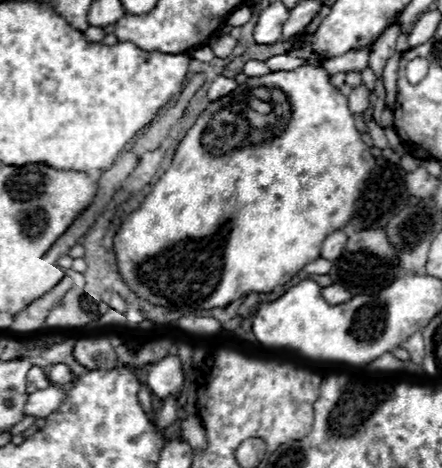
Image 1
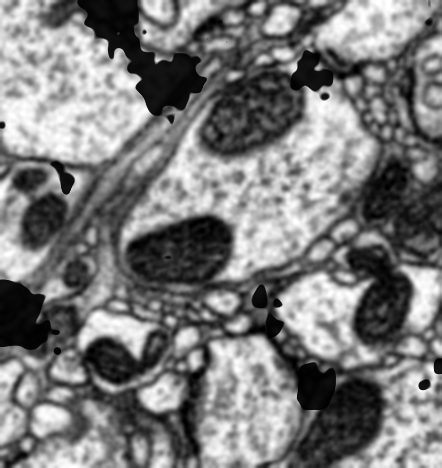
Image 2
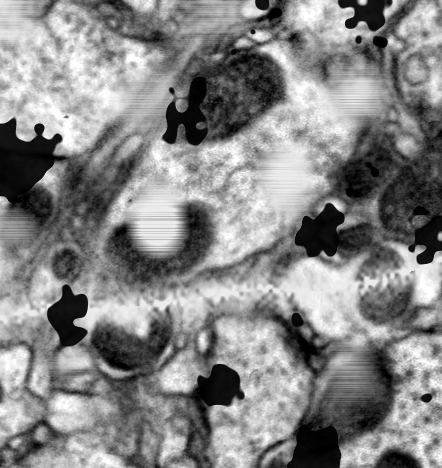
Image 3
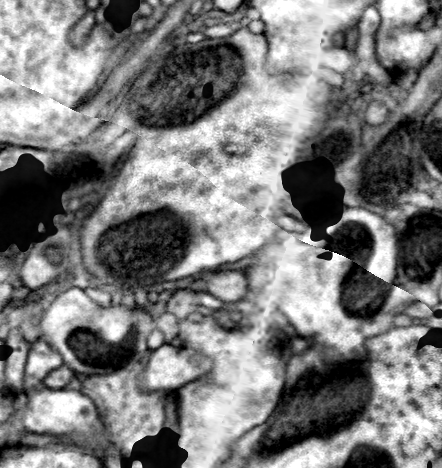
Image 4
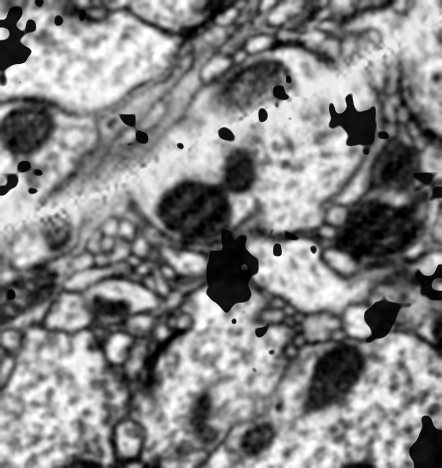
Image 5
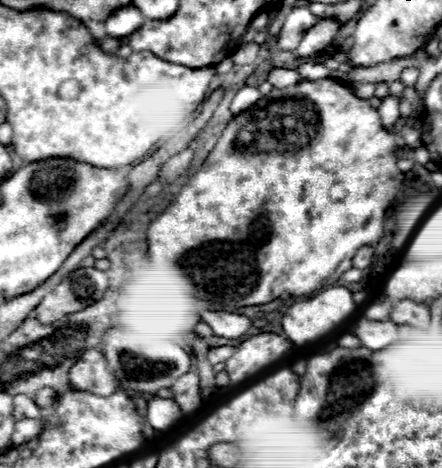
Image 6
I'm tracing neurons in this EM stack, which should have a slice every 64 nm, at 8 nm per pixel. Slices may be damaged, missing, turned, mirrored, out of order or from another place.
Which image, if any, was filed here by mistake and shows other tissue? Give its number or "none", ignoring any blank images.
none

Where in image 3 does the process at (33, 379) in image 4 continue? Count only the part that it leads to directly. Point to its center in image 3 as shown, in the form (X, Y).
(73, 357)

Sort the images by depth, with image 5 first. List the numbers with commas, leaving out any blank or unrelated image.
5, 6, 1, 2, 3, 4

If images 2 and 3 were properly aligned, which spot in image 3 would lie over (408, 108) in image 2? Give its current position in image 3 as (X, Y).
(390, 85)

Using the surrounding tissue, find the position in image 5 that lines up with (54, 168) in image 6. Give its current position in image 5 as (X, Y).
(23, 116)

